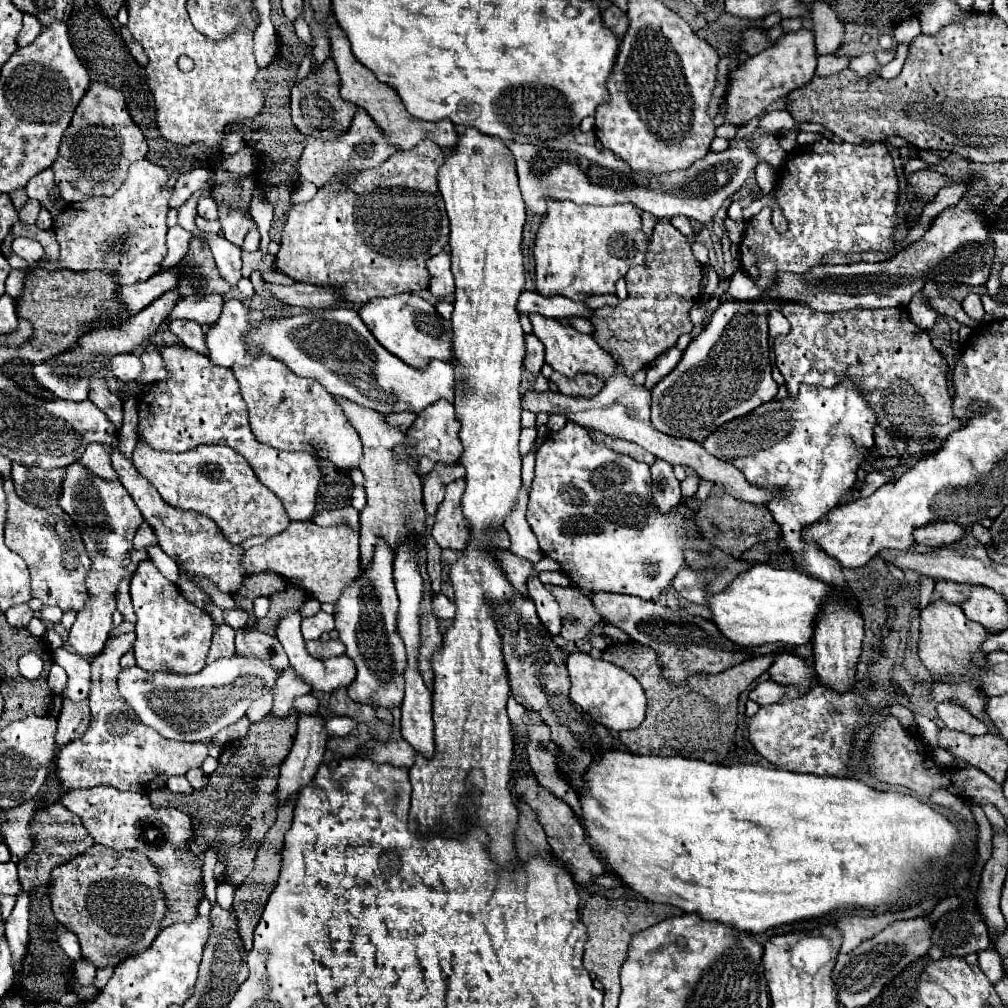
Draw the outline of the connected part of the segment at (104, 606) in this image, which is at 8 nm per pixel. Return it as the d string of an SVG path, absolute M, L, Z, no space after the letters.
M81 460L65 468L57 504L61 510L73 516L73 522L83 536L85 550L89 552L89 558L93 562L85 580L89 600L85 608L77 612L77 620L69 630L69 644L77 650L79 656L95 656L105 648L105 640L109 636L109 630L113 628L111 616L117 610L117 586L125 576L135 572L135 568L125 568L123 560L133 550L133 536L143 524L143 514L119 480L103 480L95 476L81 464Z

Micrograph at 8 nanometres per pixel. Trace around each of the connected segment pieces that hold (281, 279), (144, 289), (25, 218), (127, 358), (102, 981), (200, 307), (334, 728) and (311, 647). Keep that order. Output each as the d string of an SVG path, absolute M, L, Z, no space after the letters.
M276 271L264 272L262 274L262 278L266 282L275 283L275 284L279 284L279 285L283 285L283 286L289 286L291 284L297 283L293 279L291 279L279 272L276 272Z
M179 266L169 268L169 270L161 270L157 274L153 274L149 280L145 282L137 282L131 286L121 286L119 288L119 298L121 304L131 312L137 314L143 308L147 308L155 298L159 298L163 292L171 290L177 286L179 282Z
M27 200L27 204L19 210L19 220L23 224L35 224L39 210L41 210L41 204L37 204L37 200Z
M117 354L117 356L111 358L109 368L111 368L113 376L117 376L117 380L121 380L121 382L137 380L137 376L143 370L137 354Z
M105 966L105 968L97 968L97 972L95 972L95 980L93 980L93 986L95 986L97 990L105 988L107 980L111 978L111 974L113 974L113 966Z
M207 294L207 296L187 296L171 310L169 318L187 318L199 324L215 324L221 316L223 296Z
M333 716L333 718L327 718L327 732L329 736L357 734L357 722L345 716Z
M309 640L307 650L315 658L331 658L345 654L345 644L341 640Z

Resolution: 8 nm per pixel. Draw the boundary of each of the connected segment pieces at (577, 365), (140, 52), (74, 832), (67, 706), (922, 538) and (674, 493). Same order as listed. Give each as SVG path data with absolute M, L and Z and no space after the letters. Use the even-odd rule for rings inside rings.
M529 314L529 318L531 318L531 324L533 324L533 334L543 342L547 364L553 370L557 370L557 372L561 372L569 378L573 378L577 374L593 374L593 376L607 380L609 376L613 376L617 364L613 362L611 354L605 352L589 334L581 334L575 328L563 326L553 318L543 318L543 316L537 316L537 314Z
M121 26L121 36L123 36L123 40L125 40L125 44L127 44L129 52L131 52L131 56L133 56L141 66L145 66L149 60L147 60L147 54L145 54L143 46L141 46L139 42L135 42L135 40L133 40L131 32L129 32L125 26Z
M53 802L47 808L43 808L41 812L37 812L37 816L31 824L31 832L33 832L33 842L35 842L33 852L29 852L29 856L17 866L19 882L25 892L33 892L39 886L47 886L53 868L69 862L71 858L79 856L81 852L85 852L87 848L93 846L93 838L85 832L83 826L79 826L79 820L61 802Z
M63 700L63 710L57 718L57 750L63 748L67 742L79 738L85 734L85 730L89 728L89 704L75 704L71 700Z
M929 522L921 528L915 528L913 538L917 544L935 548L935 546L943 546L943 544L951 544L953 540L959 540L961 532L963 528L953 522Z
M657 460L651 466L651 478L653 478L653 486L651 486L653 500L659 508L659 512L669 516L681 502L679 480L673 476L671 464L665 464L663 460Z

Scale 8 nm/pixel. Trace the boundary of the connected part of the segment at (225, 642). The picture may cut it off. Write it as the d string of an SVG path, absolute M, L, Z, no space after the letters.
M227 624L219 626L219 632L213 634L213 644L207 654L207 664L215 662L217 658L223 656L233 656L235 654L235 630Z

